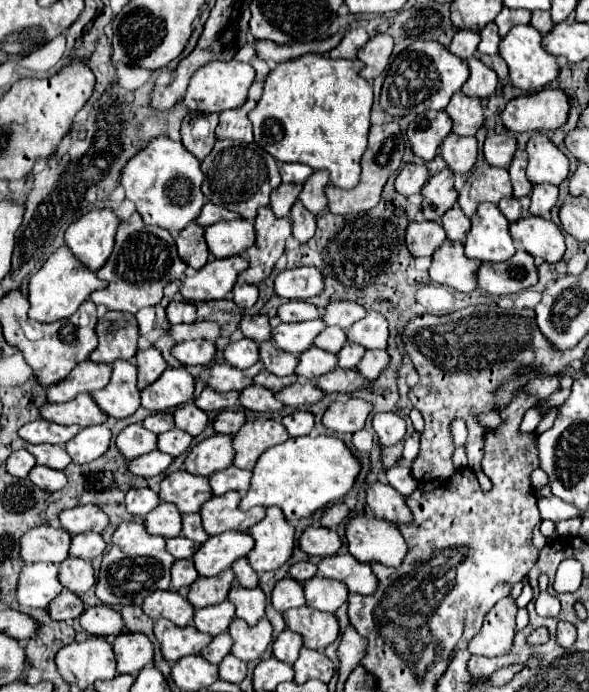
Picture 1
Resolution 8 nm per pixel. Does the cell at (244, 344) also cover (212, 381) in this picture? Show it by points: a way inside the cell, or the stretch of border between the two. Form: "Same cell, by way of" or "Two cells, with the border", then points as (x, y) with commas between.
Two cells, with the border (222, 361), (225, 361), (228, 365), (231, 365), (232, 367), (236, 367), (236, 369), (244, 370), (249, 369), (252, 365), (255, 365), (259, 360)

